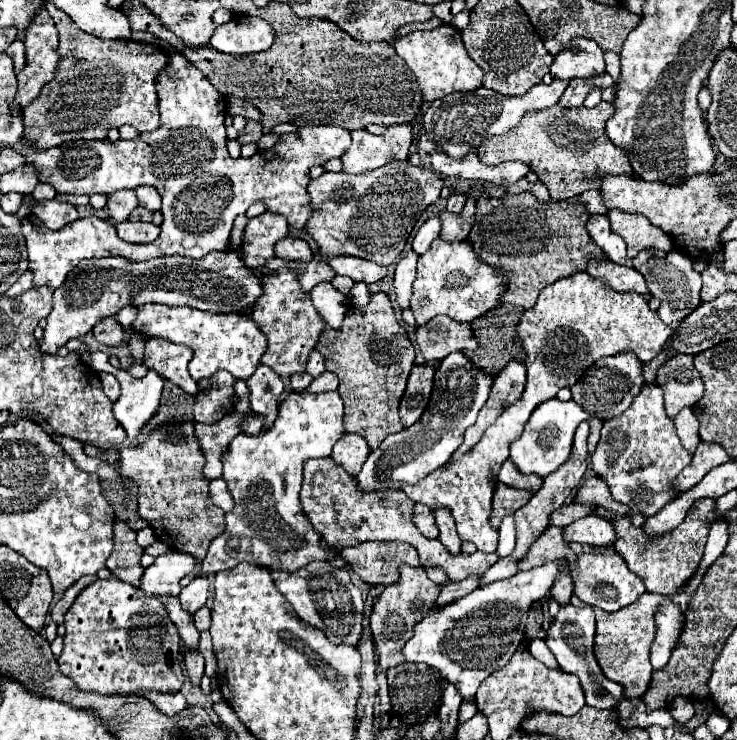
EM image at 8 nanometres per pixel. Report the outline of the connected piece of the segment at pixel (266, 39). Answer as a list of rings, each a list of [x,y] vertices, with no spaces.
[[[234,18],[216,28],[210,46],[224,54],[266,52],[274,44],[274,28],[260,18]]]

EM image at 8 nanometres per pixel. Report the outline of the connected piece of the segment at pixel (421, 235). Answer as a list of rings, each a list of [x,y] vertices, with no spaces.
[[[434,216],[434,218],[428,218],[428,220],[420,226],[420,230],[418,230],[418,234],[416,234],[414,242],[412,242],[412,248],[414,248],[418,254],[424,254],[424,252],[430,248],[432,240],[438,238],[438,234],[440,234],[440,220],[438,220],[436,216]]]

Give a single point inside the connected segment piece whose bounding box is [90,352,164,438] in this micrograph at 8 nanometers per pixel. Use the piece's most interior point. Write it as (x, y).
(140, 398)

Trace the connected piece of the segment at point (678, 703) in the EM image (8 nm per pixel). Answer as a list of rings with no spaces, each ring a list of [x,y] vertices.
[[[677,696],[671,703],[670,714],[678,722],[688,722],[694,716],[694,704],[692,700],[683,696]]]

